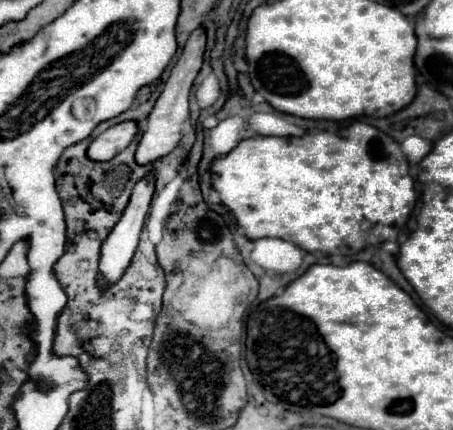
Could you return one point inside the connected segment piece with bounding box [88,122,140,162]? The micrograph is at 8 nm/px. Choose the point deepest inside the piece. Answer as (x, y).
(114, 140)

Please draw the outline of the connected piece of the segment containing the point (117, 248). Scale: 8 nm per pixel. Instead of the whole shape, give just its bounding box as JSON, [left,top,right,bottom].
[100,172,156,282]

